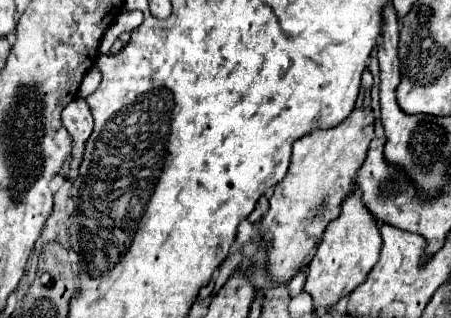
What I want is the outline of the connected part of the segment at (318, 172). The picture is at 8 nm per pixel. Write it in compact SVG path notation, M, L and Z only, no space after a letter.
M365 70L361 78L365 98L359 98L349 118L331 130L315 130L293 144L295 148L289 172L275 186L269 200L269 212L261 220L263 234L271 232L267 242L267 272L275 286L287 284L297 272L307 270L313 254L317 252L317 246L321 244L327 224L339 216L341 202L351 192L353 176L365 160L363 152L367 152L367 146L373 140L375 118L369 106L371 84L373 76L369 70Z

